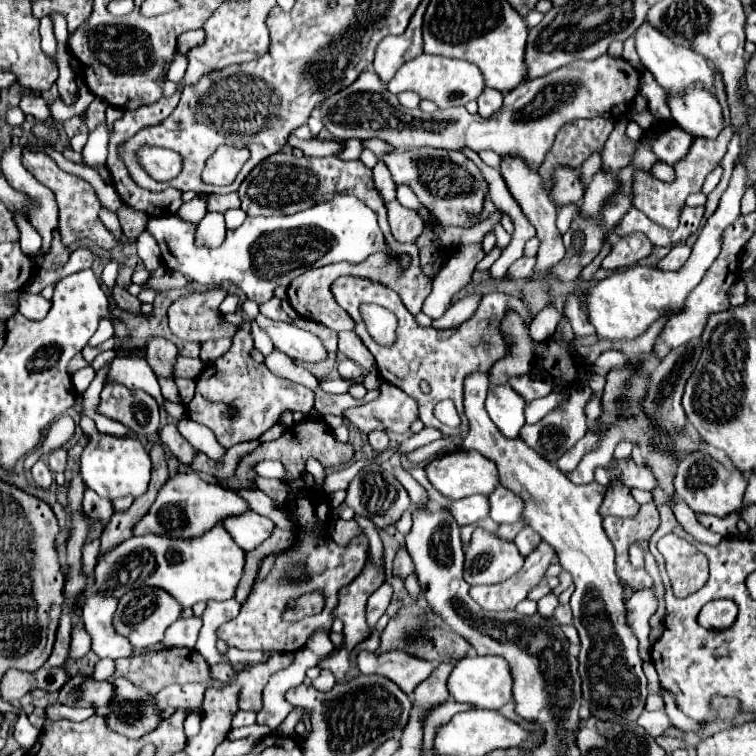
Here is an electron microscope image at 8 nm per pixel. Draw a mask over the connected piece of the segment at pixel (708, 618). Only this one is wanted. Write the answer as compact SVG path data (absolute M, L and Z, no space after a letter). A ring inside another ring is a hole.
M725 598L705 604L705 608L699 614L699 624L711 630L725 630L735 622L735 618L737 618L737 604Z

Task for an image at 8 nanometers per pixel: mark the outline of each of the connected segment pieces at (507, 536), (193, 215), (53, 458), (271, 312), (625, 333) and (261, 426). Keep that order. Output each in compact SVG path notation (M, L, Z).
M519 520L519 522L513 522L513 524L499 524L499 530L497 530L497 536L503 538L503 540L509 540L513 542L515 536L519 534L521 528L527 526L527 520Z
M197 194L191 202L185 202L181 208L179 208L179 216L185 216L185 220L193 220L193 224L197 224L207 212L207 196L201 196Z
M57 448L51 452L49 468L53 472L65 472L65 468L67 468L67 450L65 448Z
M271 298L269 302L261 304L259 310L261 310L261 314L271 316L273 320L285 320L285 318L287 318L287 314L281 310L281 302L279 302L279 298Z
M737 162L729 188L721 196L721 202L715 210L715 214L707 220L703 226L693 254L689 260L677 270L677 272L663 272L659 268L649 266L631 266L625 270L615 270L601 282L597 282L593 288L589 288L583 296L589 322L595 326L597 336L605 340L633 340L641 336L655 320L665 316L665 312L681 312L683 304L689 296L689 292L701 282L706 270L715 261L721 250L721 237L723 231L735 222L741 214L741 198L745 194L747 184L747 170L741 162Z
M239 330L233 336L231 350L217 358L213 364L207 364L205 376L197 376L195 396L187 406L187 416L193 422L207 426L225 450L233 444L259 438L267 428L279 422L283 410L307 414L313 408L313 390L273 376L265 364L259 364L249 356L251 348L251 334Z

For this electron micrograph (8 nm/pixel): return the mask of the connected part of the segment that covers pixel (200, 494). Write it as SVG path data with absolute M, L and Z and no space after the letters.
M179 474L165 482L157 500L153 502L147 516L133 528L135 536L157 534L165 538L197 538L209 532L213 526L221 524L229 516L239 516L249 510L247 500L243 500L235 490L225 490L219 484L205 482L195 474Z

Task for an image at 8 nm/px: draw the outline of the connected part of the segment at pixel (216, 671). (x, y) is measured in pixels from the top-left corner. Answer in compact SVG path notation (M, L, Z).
M217 664L211 670L213 670L213 678L219 680L219 682L228 683L235 676L235 672L229 664Z

